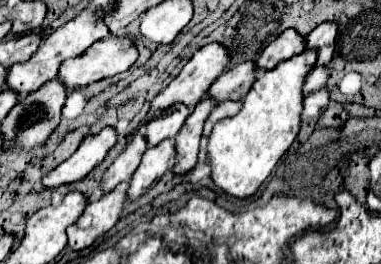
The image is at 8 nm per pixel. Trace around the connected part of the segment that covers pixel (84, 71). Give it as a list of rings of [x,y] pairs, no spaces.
[[[121,31],[93,43],[83,55],[65,61],[59,69],[59,77],[71,89],[87,87],[99,79],[127,71],[137,57],[135,43],[125,31]]]

